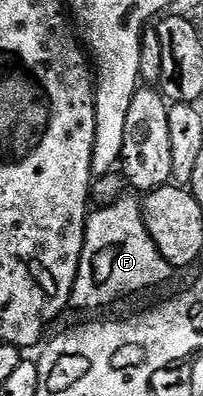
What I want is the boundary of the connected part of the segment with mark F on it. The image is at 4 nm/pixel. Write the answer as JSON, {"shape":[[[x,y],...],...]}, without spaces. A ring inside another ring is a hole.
{"shape":[[[119,199],[100,211],[92,210],[88,214],[87,232],[71,290],[70,306],[109,305],[119,291],[143,287],[143,283],[151,283],[151,279],[163,279],[163,275],[173,270],[165,257],[161,257],[153,237],[149,237],[149,229],[143,224],[143,208],[140,200],[135,199]]]}

